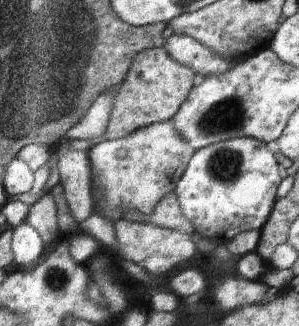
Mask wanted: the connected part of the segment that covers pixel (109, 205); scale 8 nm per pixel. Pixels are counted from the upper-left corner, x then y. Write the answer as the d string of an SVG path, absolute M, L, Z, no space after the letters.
M171 120L139 128L125 138L106 139L93 145L87 150L87 156L92 184L97 184L103 194L103 212L121 210L122 217L127 216L127 212L149 216L169 192L176 190L176 184L195 152L195 148L179 136Z

